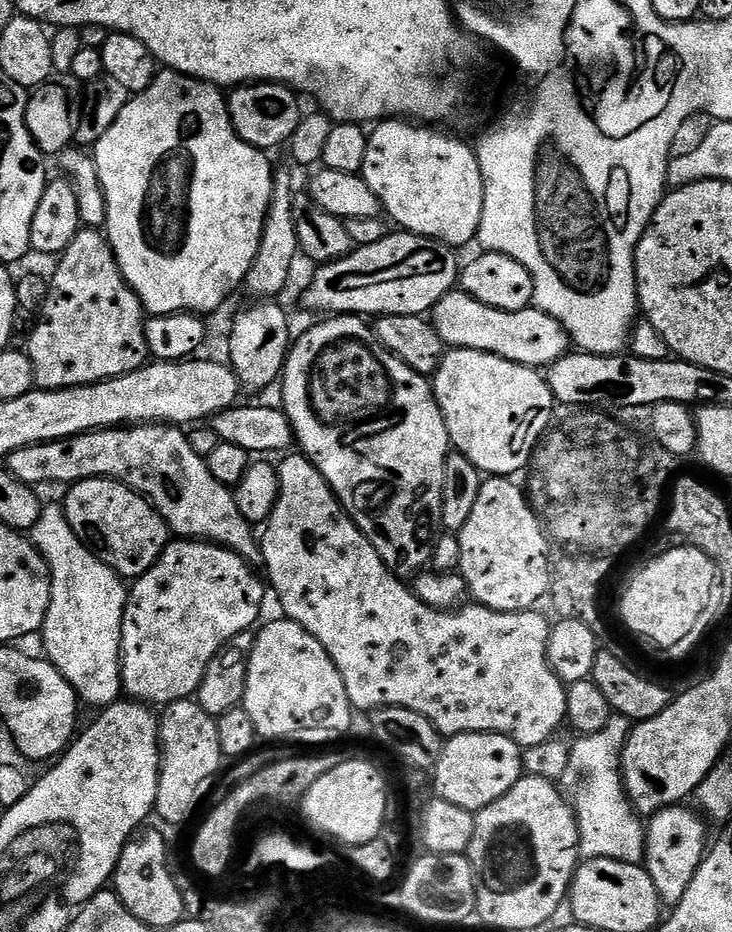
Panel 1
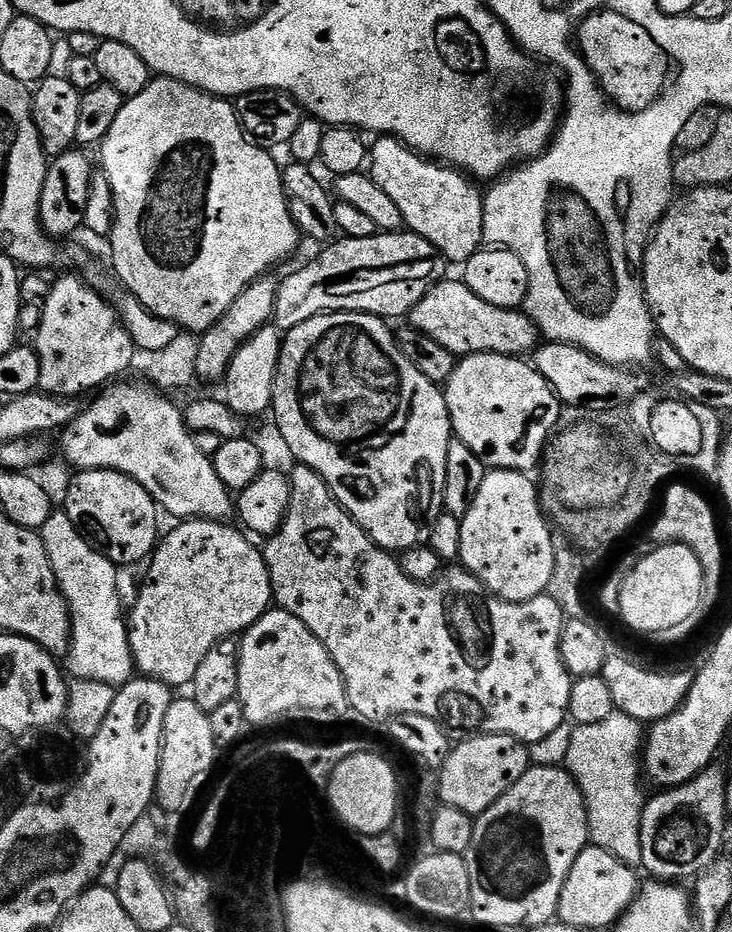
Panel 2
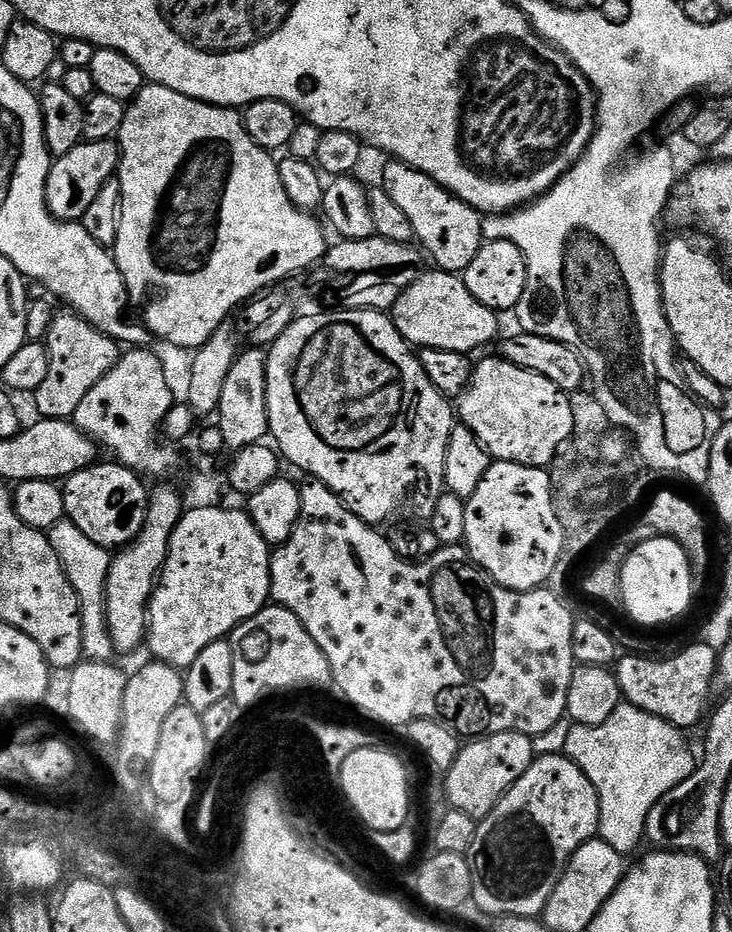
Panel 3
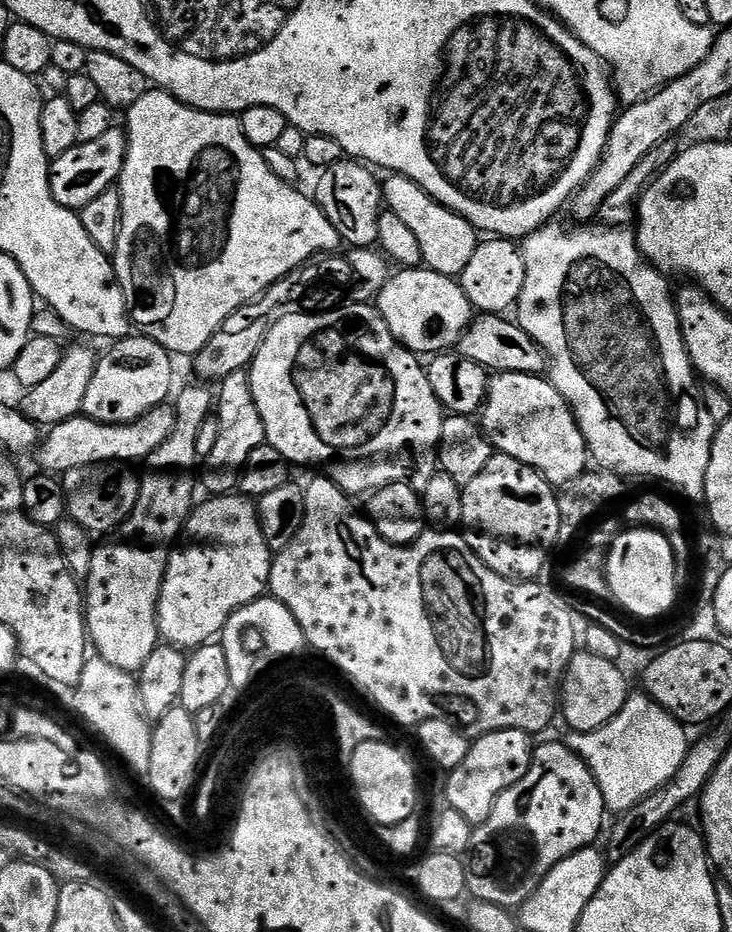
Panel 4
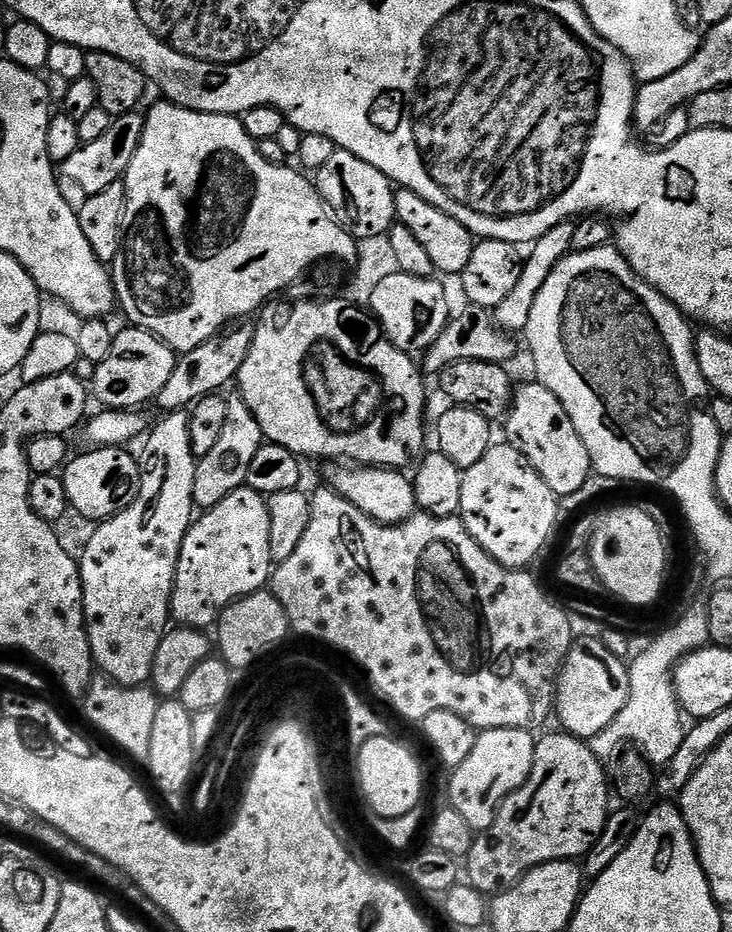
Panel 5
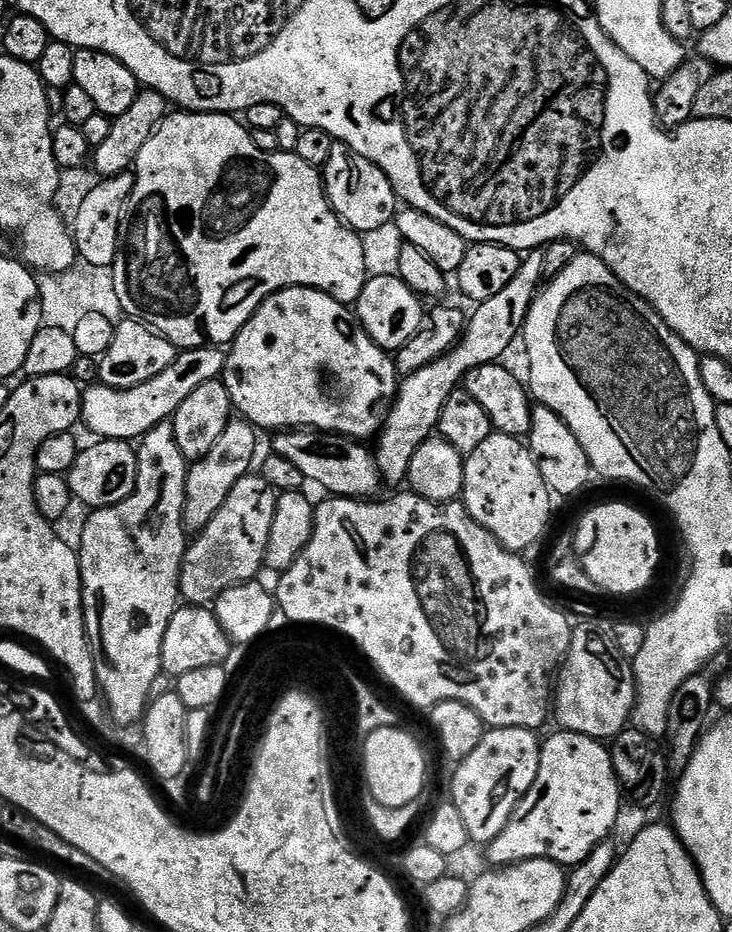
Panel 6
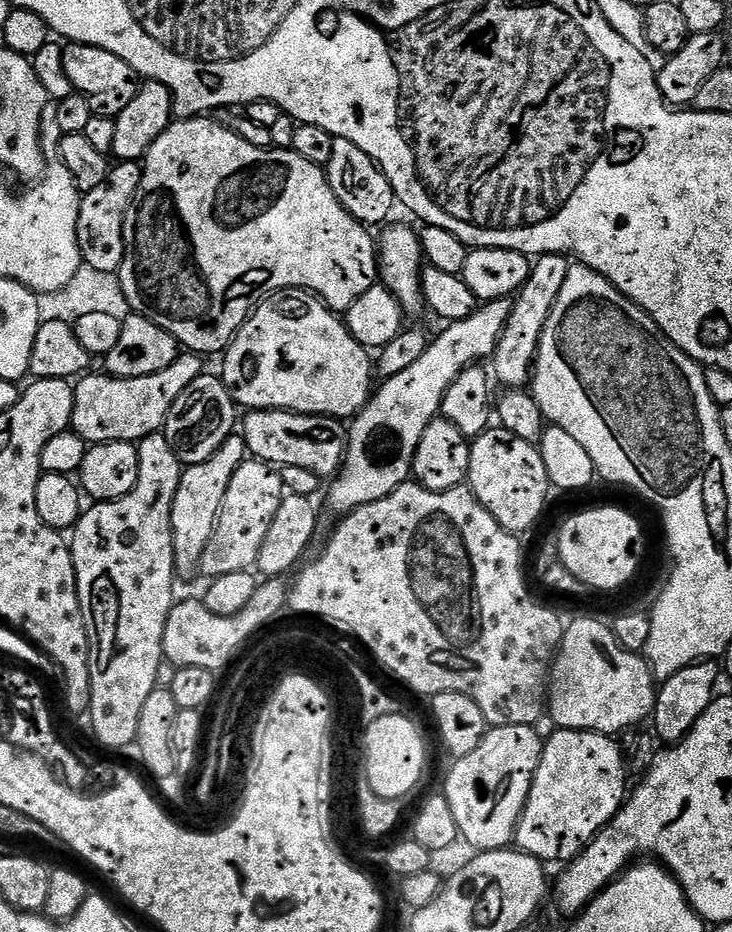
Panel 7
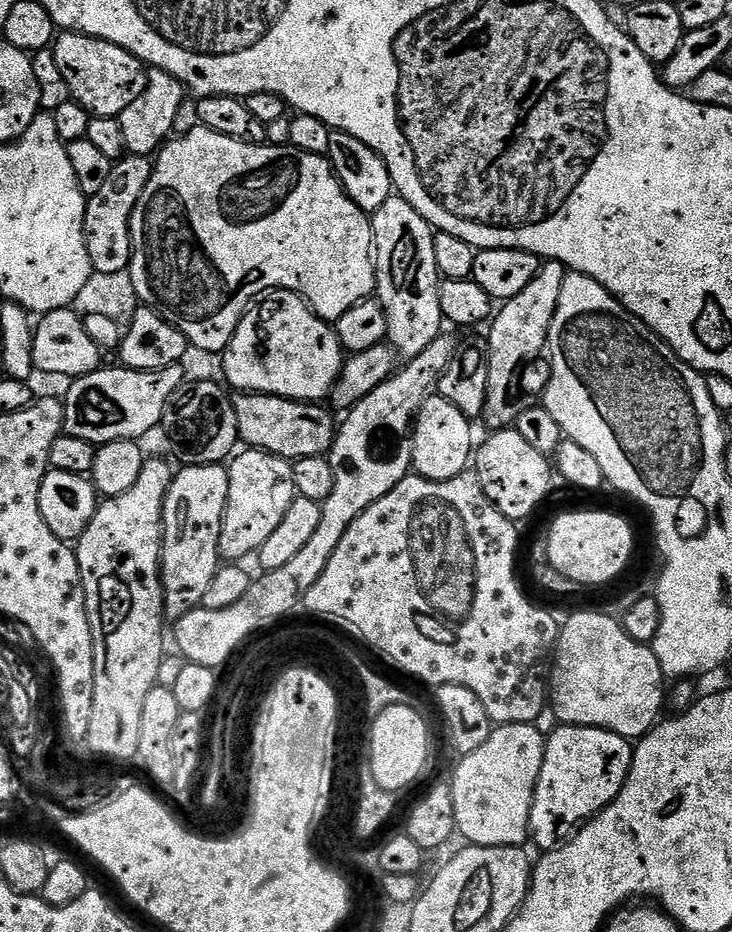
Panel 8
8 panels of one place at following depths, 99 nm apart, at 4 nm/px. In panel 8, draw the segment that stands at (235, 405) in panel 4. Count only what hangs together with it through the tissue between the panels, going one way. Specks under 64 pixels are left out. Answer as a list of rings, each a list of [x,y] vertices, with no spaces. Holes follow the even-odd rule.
[[[223,463],[189,464],[181,467],[173,475],[172,485],[164,503],[164,547],[160,549],[160,581],[164,587],[164,614],[175,622],[190,610],[201,607],[206,589],[214,574],[222,566],[220,554],[220,531],[224,521],[224,511],[228,505],[228,469]]]

